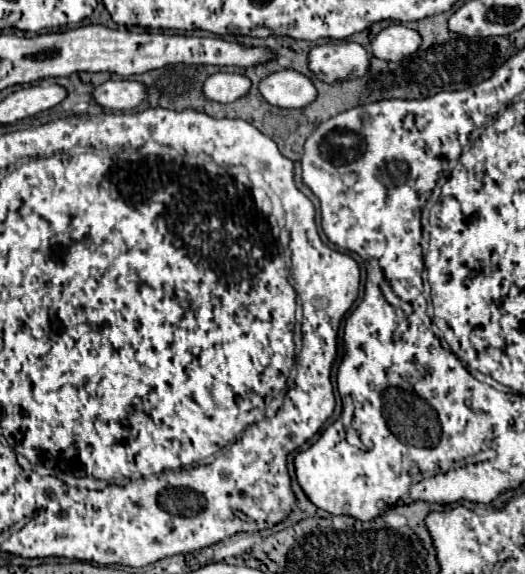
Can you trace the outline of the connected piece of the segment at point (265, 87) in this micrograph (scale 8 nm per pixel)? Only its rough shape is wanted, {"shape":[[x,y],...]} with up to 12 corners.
{"shape":[[293,69],[271,73],[259,89],[271,105],[303,109],[313,81]]}

